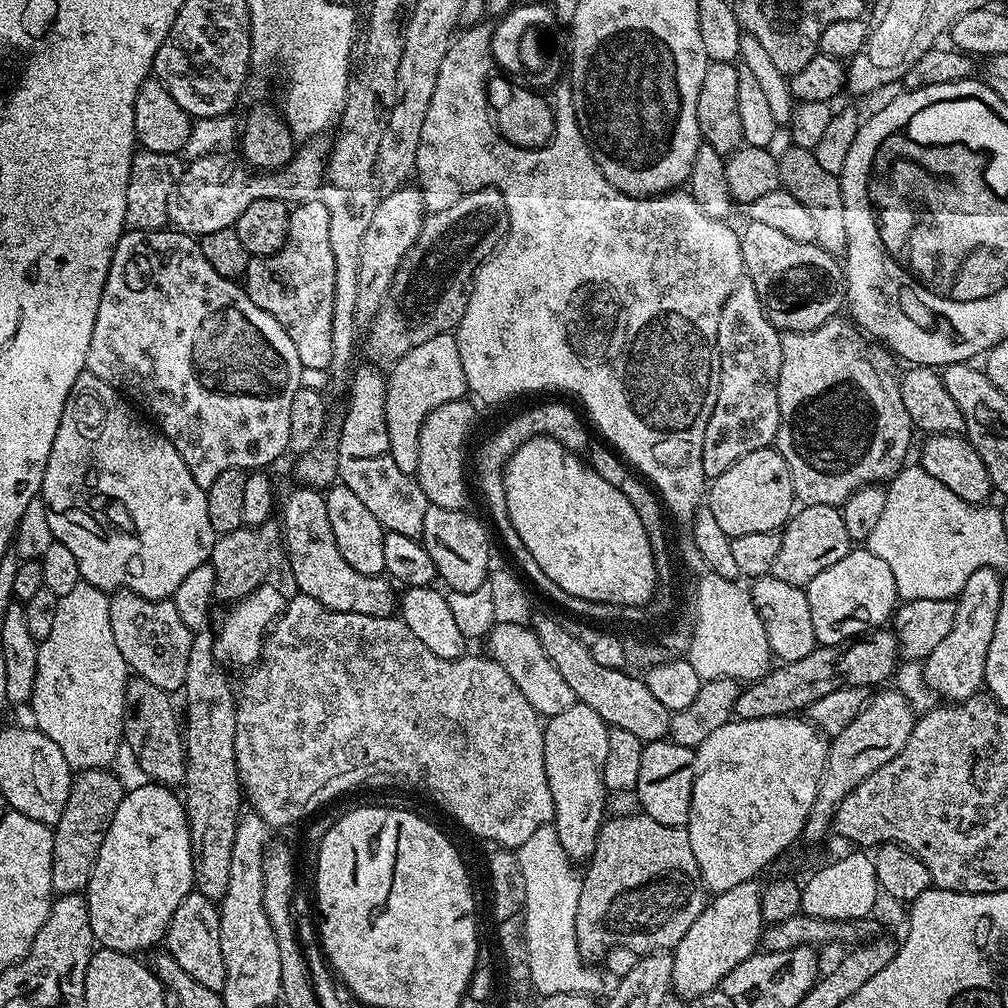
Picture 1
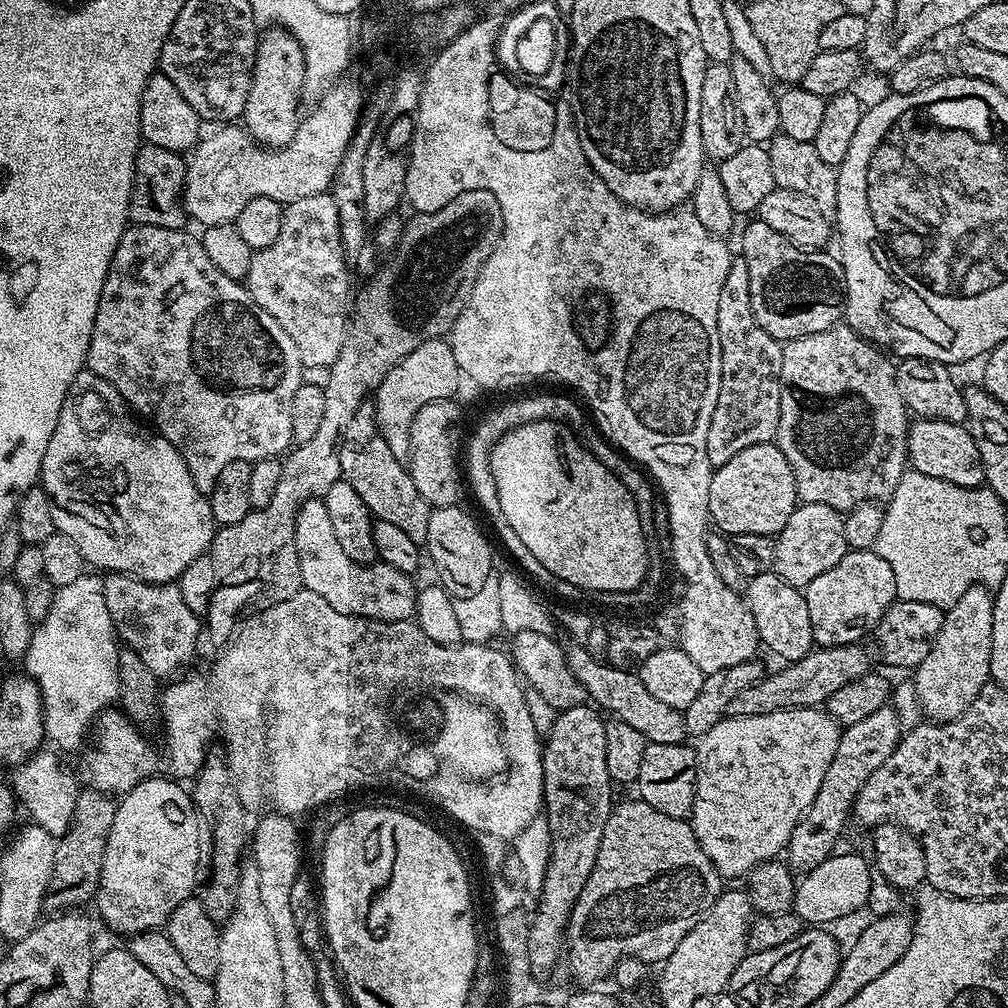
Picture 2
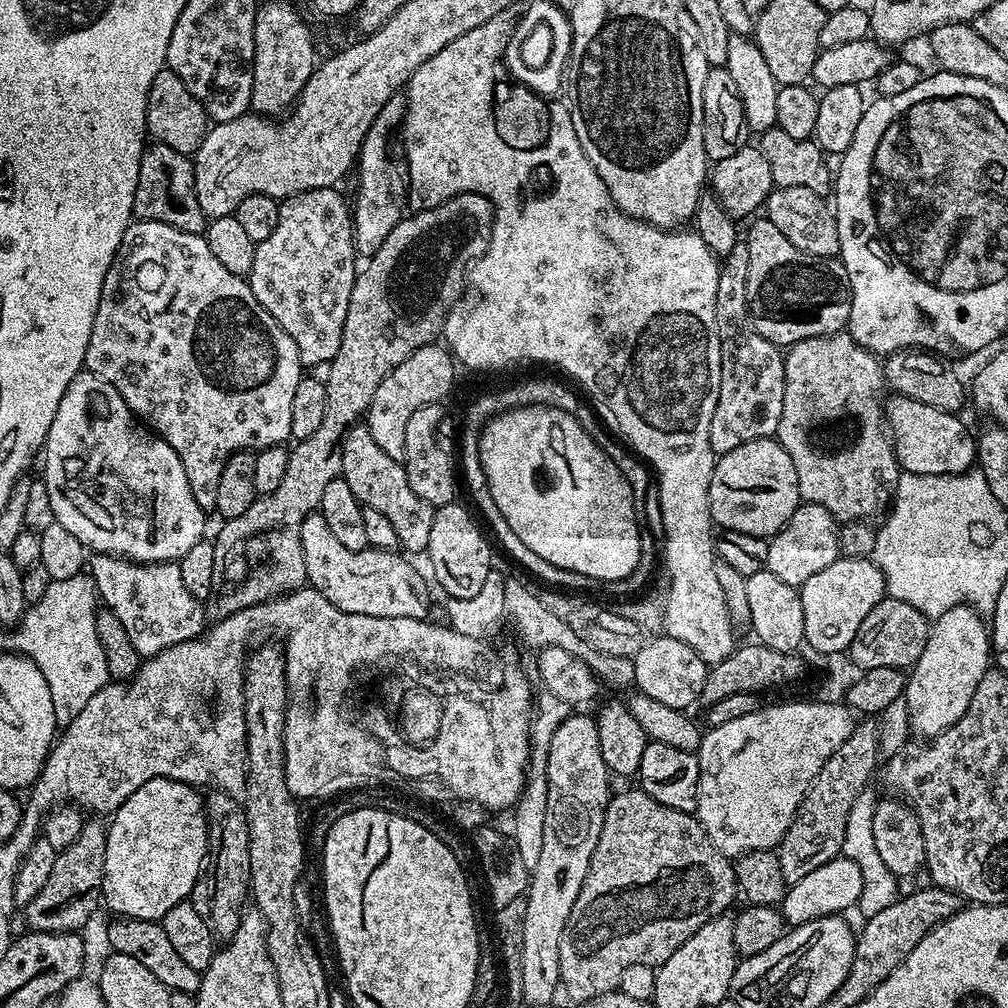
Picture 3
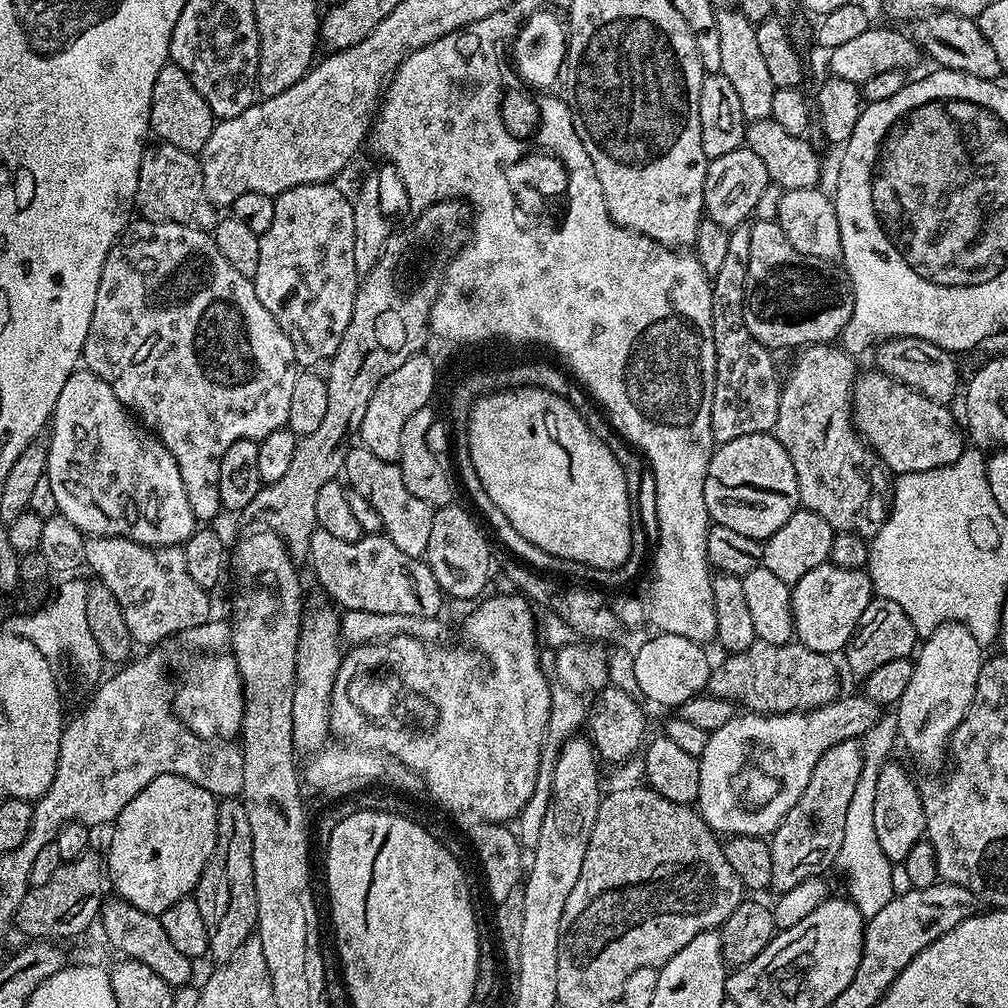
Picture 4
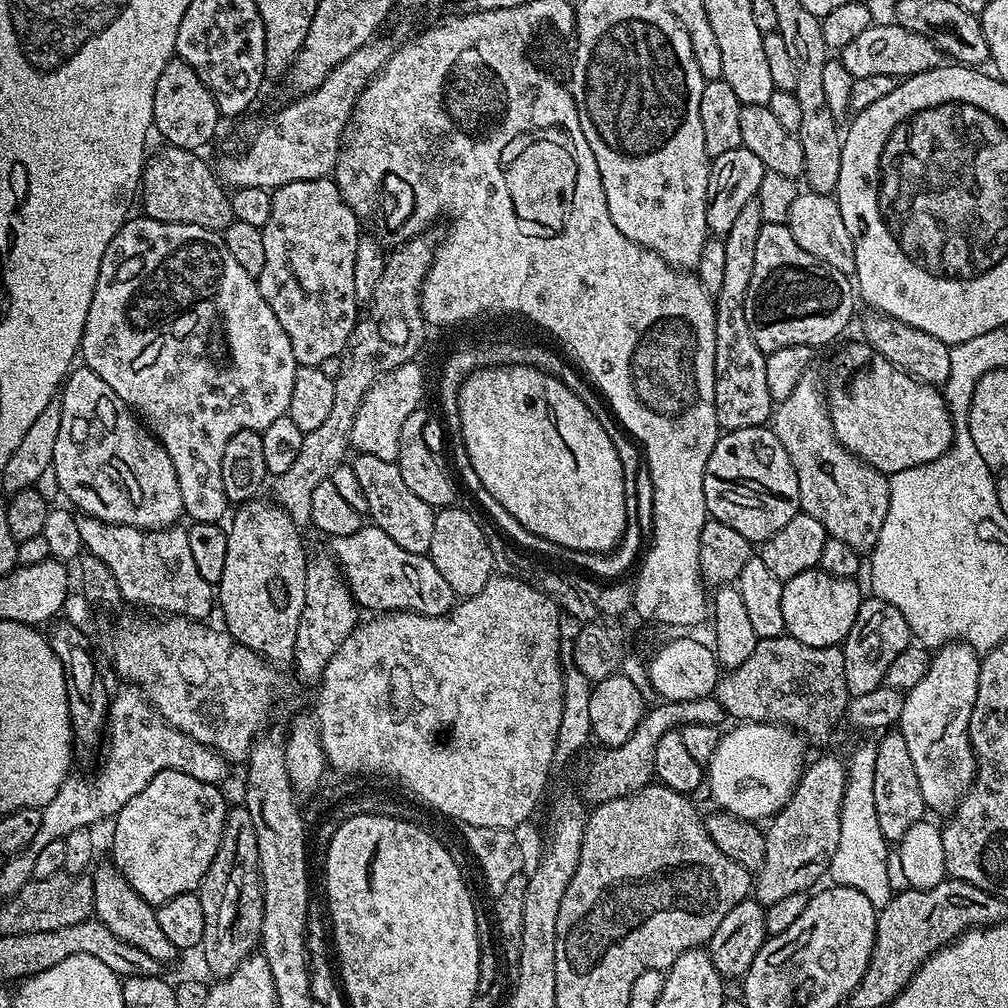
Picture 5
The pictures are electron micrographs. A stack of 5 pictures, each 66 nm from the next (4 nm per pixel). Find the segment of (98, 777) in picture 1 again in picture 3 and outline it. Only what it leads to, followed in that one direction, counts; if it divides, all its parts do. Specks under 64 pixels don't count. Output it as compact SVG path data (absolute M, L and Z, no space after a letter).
M96 818L85 819L82 834L78 834L78 842L74 842L74 846L57 852L54 870L50 870L46 886L34 894L30 903L23 905L22 912L31 931L79 933L80 927L95 914L96 907L101 907L108 834L103 823L100 825L92 819Z

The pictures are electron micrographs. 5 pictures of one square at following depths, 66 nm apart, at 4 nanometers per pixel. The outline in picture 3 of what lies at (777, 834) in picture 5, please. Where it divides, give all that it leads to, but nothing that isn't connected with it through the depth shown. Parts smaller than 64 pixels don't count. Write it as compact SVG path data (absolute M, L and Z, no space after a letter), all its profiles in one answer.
M872 722L857 723L850 738L846 738L846 742L842 742L842 746L838 746L838 750L834 750L832 757L822 766L818 778L805 794L796 817L780 839L778 855L782 862L782 878L789 884L798 882L798 878L818 870L818 866L835 860L843 853L850 806L854 806L854 798L869 787L868 779L876 763L881 763L881 760L879 727Z

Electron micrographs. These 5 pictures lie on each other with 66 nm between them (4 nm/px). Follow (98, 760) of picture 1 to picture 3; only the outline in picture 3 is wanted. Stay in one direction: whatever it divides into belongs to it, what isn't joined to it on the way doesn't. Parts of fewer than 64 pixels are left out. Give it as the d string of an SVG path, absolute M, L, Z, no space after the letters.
M88 574L52 580L50 586L46 586L46 594L42 594L39 602L31 605L19 624L11 629L7 647L28 656L34 666L42 670L42 678L46 678L46 686L50 686L50 698L54 698L57 725L68 725L86 702L110 682L106 654L102 642L98 642L97 611L96 586Z

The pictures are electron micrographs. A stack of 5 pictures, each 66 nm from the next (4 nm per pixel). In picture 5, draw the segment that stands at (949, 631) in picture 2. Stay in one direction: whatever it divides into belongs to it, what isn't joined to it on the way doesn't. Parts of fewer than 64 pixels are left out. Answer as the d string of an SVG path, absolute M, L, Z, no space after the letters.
M963 642L935 649L926 674L918 686L907 689L898 730L906 738L918 786L922 786L925 809L943 814L955 812L956 805L976 780L976 755L968 737L970 714L978 694L981 657Z

